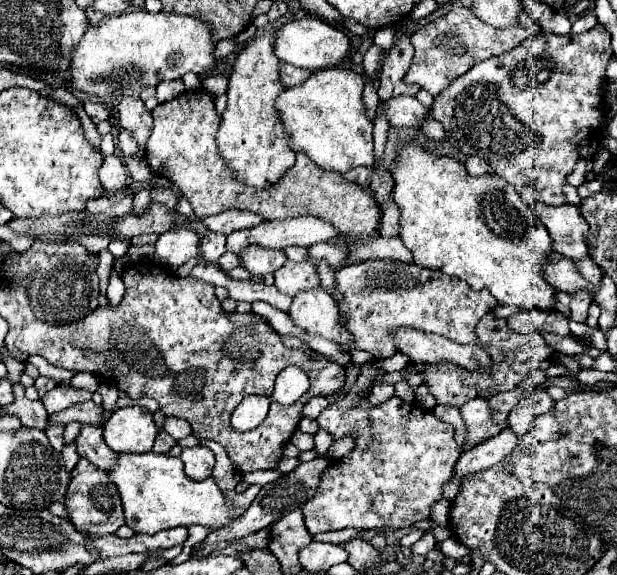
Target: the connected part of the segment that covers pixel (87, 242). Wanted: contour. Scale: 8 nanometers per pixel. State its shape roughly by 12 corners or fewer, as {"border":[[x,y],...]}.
{"border":[[72,236],[68,240],[99,254],[111,241],[109,236]]}

